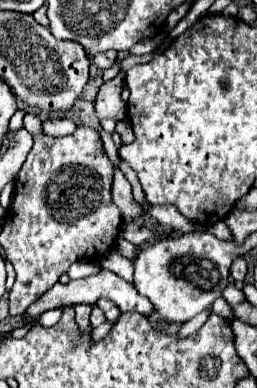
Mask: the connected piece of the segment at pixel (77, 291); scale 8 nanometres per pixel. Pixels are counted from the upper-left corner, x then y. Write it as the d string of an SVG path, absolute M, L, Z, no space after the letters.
M100 270L98 274L92 274L92 276L86 276L82 280L72 280L68 284L54 284L46 294L42 294L42 298L38 298L34 304L28 306L26 310L26 318L24 318L24 324L30 324L30 322L36 322L44 312L48 310L54 310L54 308L64 308L64 306L74 306L74 304L96 304L98 298L110 298L112 302L116 302L116 306L120 308L120 312L138 312L142 316L150 316L152 314L152 304L140 296L132 284L128 284L126 280L122 280L120 276L116 276L114 272L106 272L106 270Z

